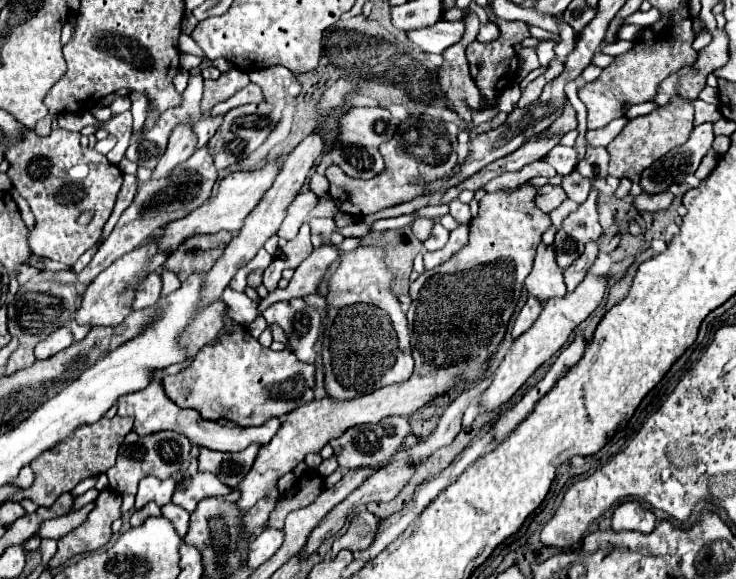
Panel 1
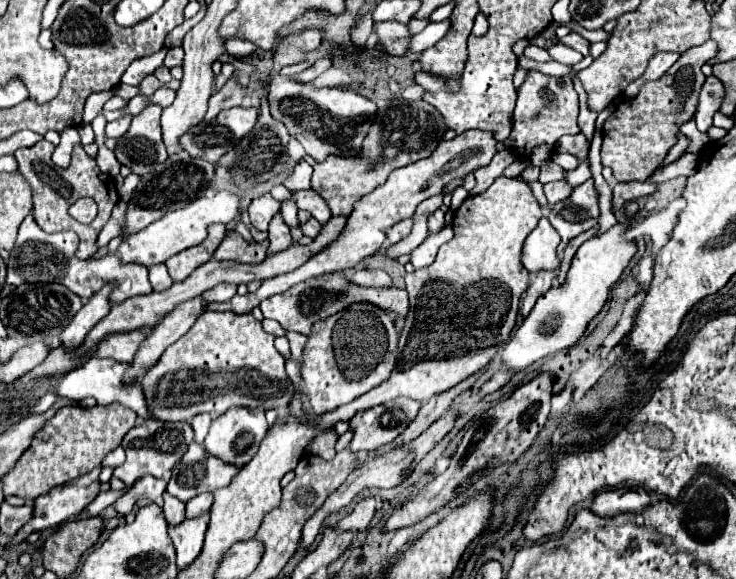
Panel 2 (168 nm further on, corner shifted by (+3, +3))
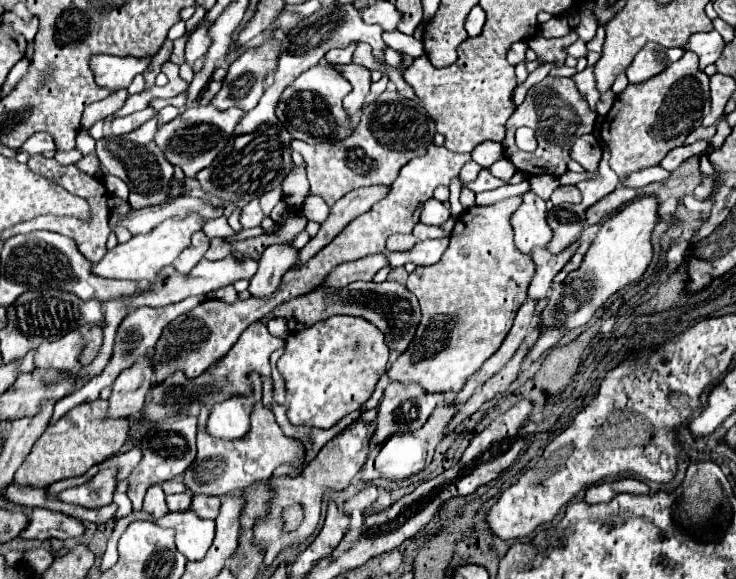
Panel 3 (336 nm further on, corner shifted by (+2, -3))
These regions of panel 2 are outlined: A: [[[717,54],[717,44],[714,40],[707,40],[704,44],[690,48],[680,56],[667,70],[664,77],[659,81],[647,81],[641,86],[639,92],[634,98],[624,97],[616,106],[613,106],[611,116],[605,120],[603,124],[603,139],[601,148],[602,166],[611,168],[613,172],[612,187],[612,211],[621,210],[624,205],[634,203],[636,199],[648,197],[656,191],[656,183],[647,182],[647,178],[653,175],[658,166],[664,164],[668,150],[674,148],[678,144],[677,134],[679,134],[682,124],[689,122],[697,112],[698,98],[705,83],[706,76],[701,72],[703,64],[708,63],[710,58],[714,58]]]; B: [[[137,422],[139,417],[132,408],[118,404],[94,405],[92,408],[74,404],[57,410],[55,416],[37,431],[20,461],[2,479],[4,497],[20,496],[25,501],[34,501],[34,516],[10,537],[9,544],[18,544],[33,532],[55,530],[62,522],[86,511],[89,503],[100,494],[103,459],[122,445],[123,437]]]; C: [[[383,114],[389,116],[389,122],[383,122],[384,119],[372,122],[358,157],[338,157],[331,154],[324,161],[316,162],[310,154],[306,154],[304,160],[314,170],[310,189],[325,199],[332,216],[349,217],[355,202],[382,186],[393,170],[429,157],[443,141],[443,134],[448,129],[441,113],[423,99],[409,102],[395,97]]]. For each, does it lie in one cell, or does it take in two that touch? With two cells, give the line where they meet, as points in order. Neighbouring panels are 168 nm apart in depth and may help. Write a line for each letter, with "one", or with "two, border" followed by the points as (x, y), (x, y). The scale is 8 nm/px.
A: two, border (645, 181), (627, 180), (613, 182)
B: two, border (100, 467), (97, 466), (83, 475), (54, 486), (47, 492), (39, 495), (34, 501)
C: one

